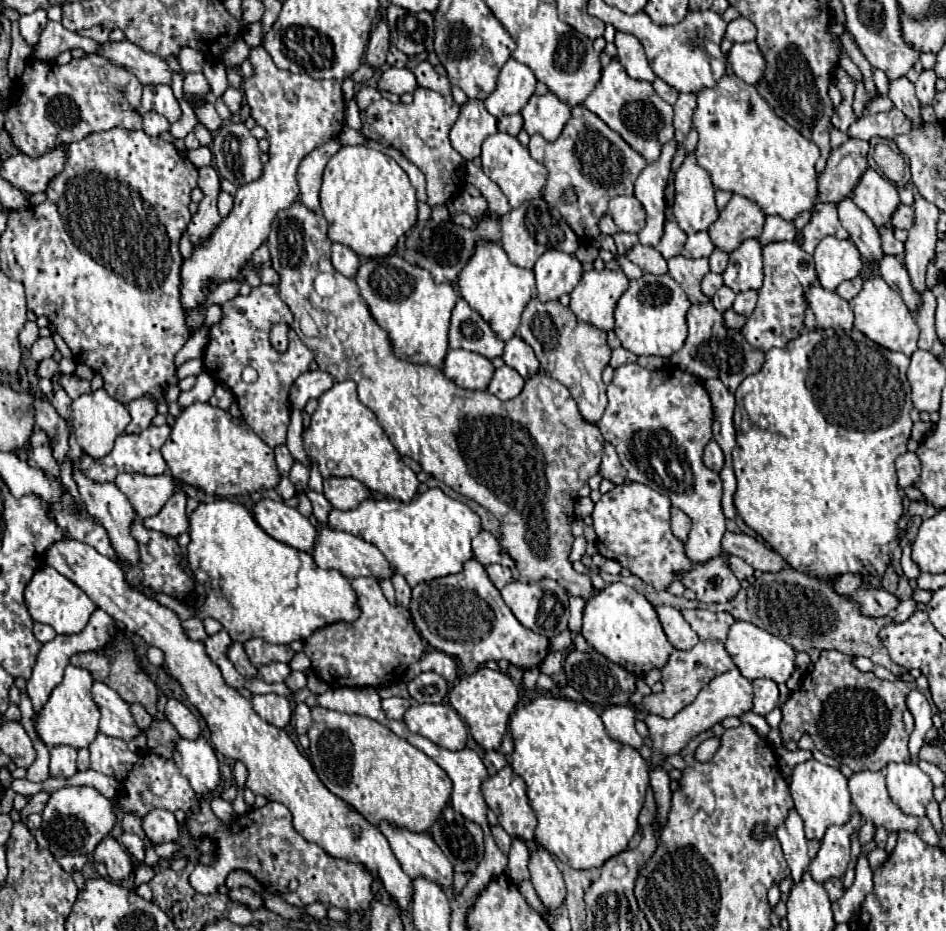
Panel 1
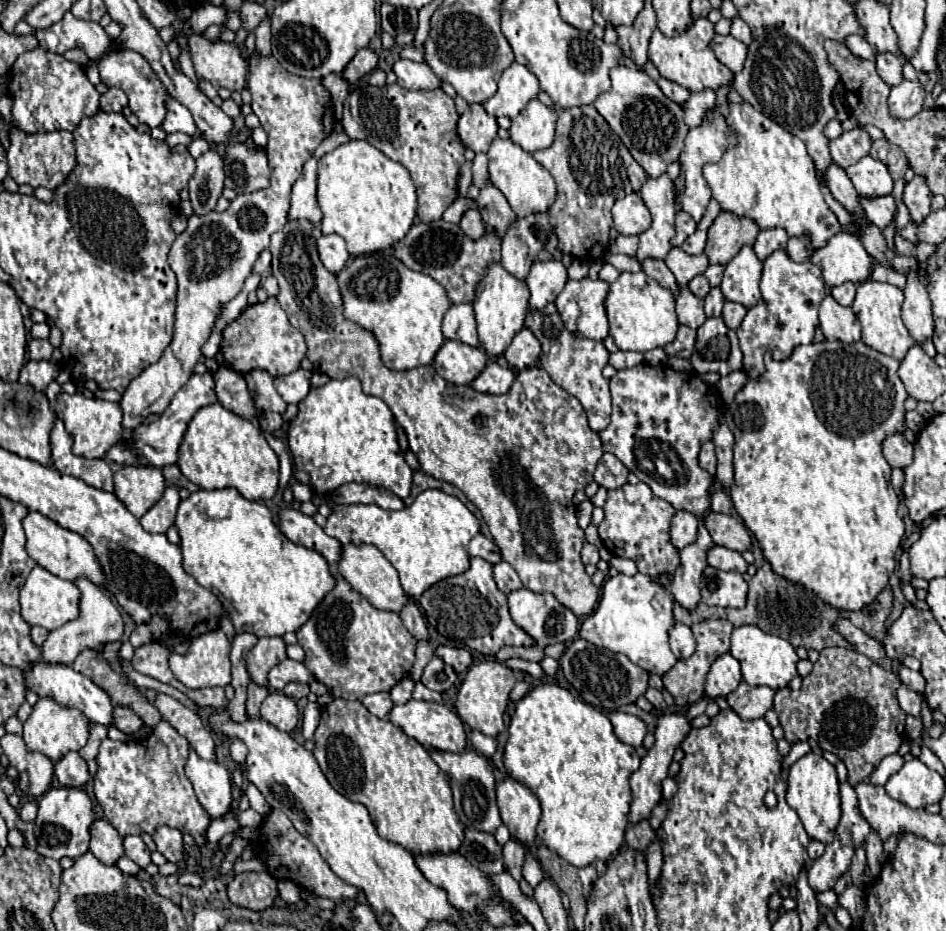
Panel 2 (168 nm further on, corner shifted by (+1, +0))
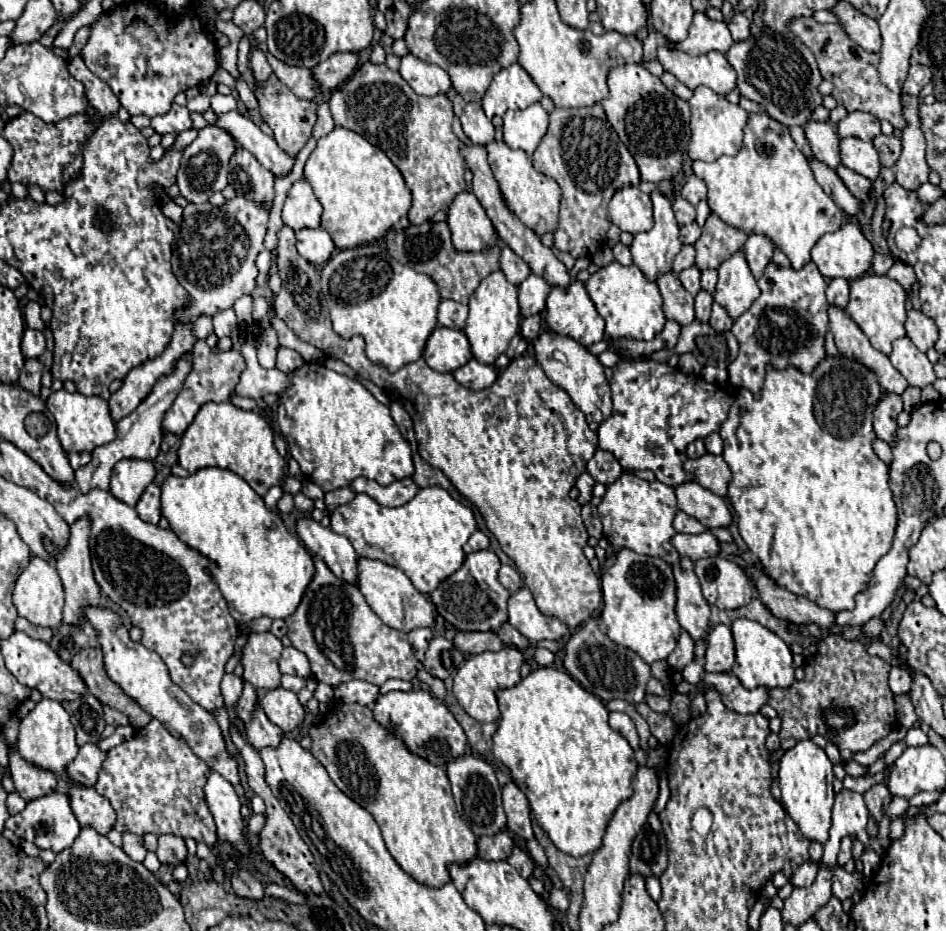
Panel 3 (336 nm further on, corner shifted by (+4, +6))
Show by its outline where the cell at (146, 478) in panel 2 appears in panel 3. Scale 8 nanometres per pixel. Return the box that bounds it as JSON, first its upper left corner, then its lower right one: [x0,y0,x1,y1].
[111,460,155,506]

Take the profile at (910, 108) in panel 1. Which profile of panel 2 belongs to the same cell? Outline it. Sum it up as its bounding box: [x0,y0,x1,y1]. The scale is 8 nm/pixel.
[876,54,904,86]

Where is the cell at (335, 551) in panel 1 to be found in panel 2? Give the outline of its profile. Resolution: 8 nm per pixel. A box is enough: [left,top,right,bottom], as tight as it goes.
[338,544,408,614]

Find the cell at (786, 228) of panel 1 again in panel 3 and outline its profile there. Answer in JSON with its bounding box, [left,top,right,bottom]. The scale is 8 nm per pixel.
[743,234,775,278]

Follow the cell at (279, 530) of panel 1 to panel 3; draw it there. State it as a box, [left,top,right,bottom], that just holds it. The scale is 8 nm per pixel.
[295,516,359,584]

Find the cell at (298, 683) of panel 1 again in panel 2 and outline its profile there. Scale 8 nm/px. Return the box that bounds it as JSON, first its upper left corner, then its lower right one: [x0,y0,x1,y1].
[282,682,310,700]

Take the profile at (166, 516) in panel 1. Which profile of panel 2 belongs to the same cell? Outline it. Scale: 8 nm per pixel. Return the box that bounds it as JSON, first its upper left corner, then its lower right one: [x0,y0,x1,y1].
[140,486,180,532]

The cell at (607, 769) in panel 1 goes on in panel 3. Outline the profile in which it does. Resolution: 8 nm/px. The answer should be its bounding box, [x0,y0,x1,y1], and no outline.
[493,668,637,856]

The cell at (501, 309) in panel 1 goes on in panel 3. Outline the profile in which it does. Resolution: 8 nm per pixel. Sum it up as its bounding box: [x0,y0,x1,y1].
[463,270,521,364]

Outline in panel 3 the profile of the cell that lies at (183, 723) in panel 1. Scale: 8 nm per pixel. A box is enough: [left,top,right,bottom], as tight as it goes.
[87,608,239,786]

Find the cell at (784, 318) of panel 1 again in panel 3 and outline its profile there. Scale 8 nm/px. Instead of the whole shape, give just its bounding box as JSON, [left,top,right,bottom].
[729,262,829,396]

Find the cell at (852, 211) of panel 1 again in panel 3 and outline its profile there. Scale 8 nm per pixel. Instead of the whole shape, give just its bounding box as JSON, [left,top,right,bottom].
[805,120,841,170]

